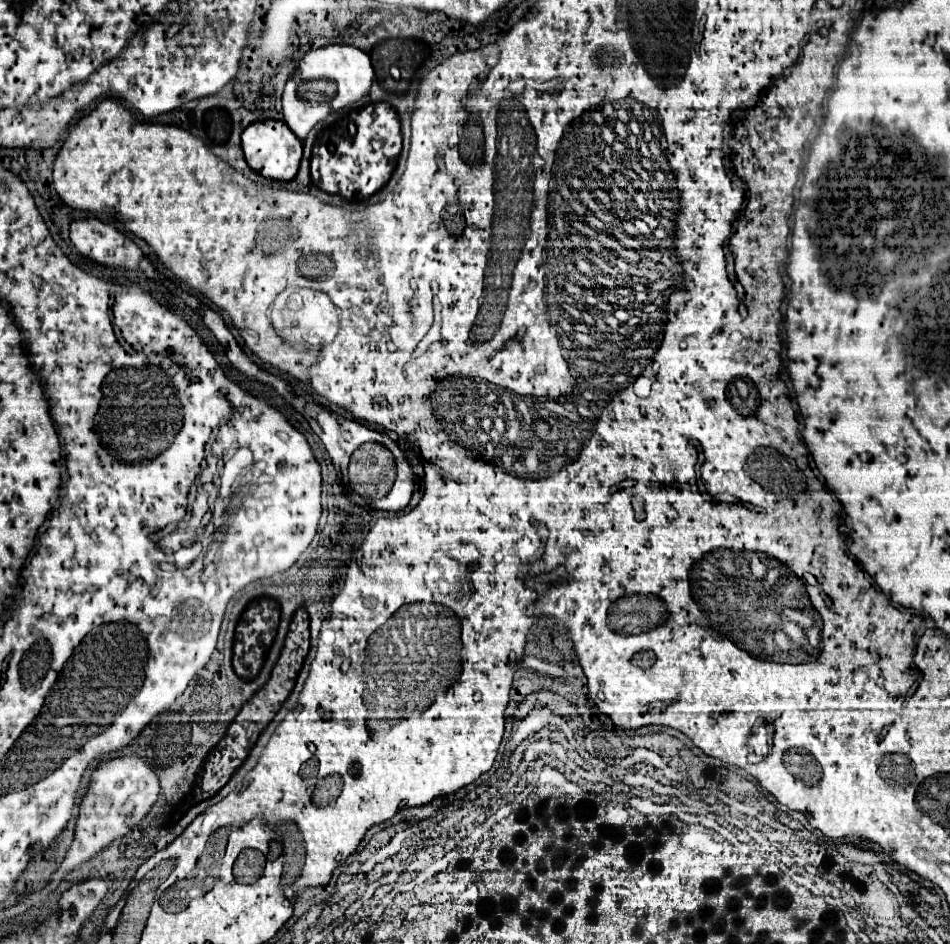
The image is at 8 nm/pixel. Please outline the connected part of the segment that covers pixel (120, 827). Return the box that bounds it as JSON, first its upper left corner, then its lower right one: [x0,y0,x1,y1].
[56,755,160,883]

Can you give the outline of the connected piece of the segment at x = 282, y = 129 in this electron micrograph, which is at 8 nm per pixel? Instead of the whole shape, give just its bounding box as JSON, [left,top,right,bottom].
[242,119,302,181]

